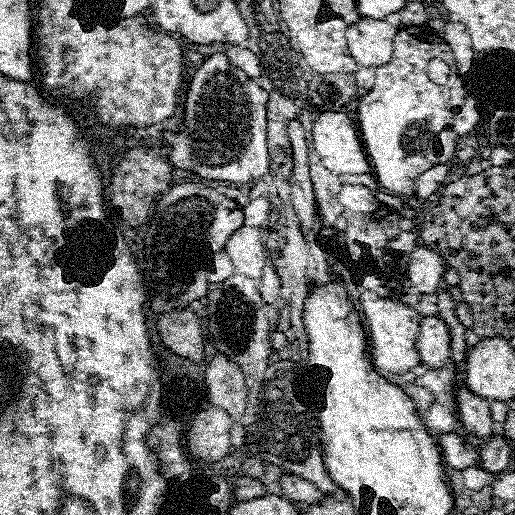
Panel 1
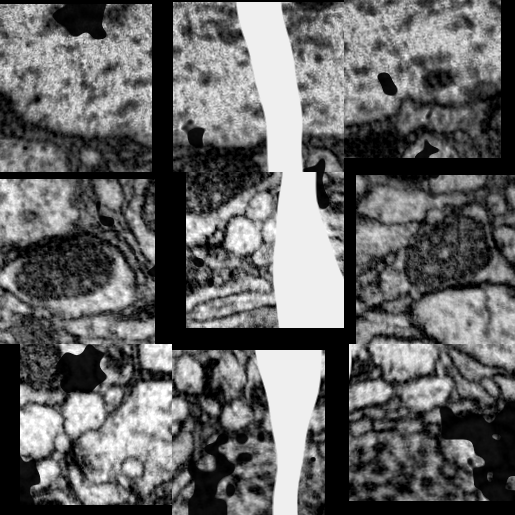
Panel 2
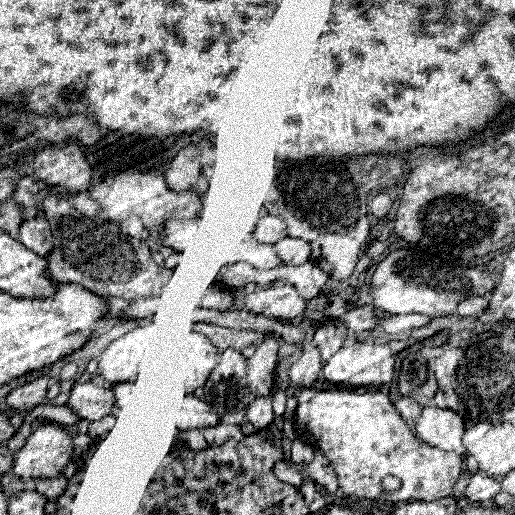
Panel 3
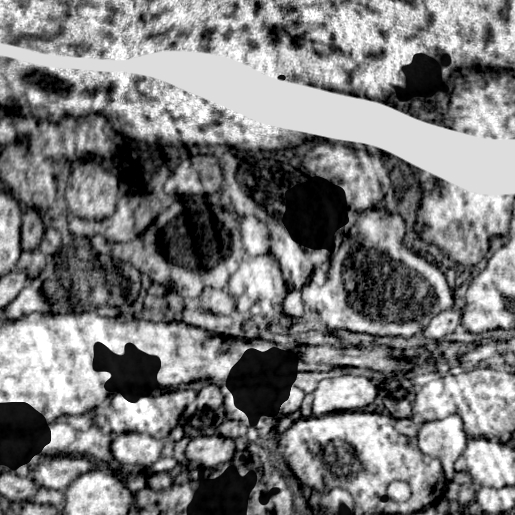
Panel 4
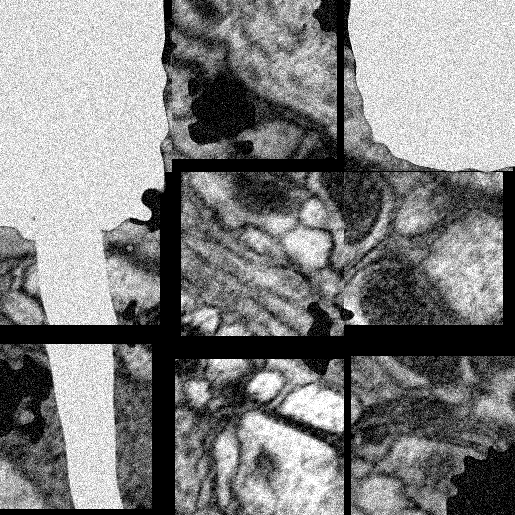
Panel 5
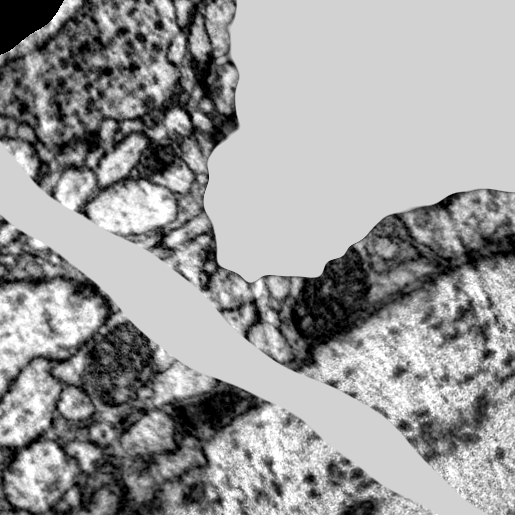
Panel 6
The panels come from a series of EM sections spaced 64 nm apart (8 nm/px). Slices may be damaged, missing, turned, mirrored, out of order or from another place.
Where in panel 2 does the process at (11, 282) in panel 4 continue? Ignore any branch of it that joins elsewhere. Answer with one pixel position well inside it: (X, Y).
(509, 242)

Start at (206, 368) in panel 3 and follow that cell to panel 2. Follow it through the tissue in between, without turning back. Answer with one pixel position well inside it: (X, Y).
(405, 351)

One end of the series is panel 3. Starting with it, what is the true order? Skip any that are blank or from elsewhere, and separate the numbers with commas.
3, 6, 2, 5, 1, 4

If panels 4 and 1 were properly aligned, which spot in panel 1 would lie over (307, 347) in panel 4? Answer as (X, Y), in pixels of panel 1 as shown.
(291, 191)

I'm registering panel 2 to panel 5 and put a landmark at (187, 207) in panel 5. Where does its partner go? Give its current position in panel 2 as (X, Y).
(400, 266)

